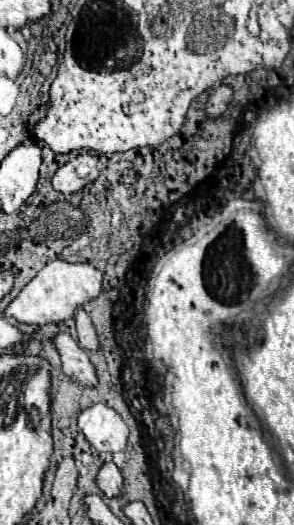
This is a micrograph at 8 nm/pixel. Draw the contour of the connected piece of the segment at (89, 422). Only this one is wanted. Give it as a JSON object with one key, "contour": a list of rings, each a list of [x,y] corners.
{"contour":[[[95,404],[79,414],[79,428],[85,438],[101,452],[123,452],[129,428],[125,420],[107,404]]]}

